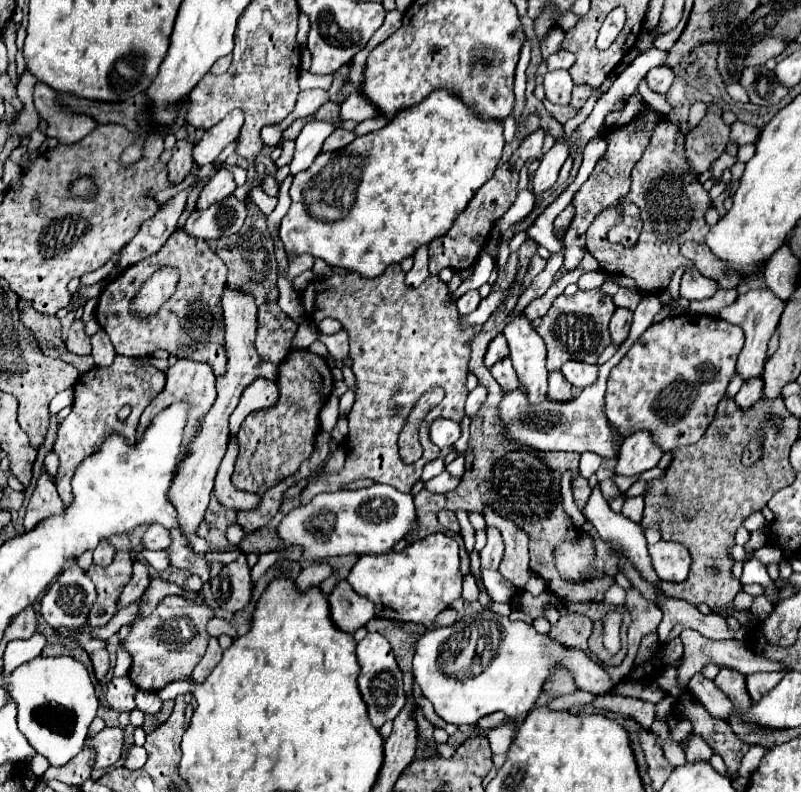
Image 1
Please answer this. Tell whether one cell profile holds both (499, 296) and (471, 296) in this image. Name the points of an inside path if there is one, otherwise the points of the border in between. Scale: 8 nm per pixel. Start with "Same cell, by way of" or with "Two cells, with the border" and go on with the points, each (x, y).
Two cells, with the border (461, 316), (466, 316), (470, 313), (473, 313), (478, 308), (480, 301), (483, 299)

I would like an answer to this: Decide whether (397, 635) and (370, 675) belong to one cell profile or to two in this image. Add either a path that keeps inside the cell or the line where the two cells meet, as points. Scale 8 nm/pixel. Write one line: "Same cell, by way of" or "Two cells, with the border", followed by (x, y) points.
Two cells, with the border (369, 632), (381, 633), (390, 642), (392, 651), (396, 656), (396, 661), (398, 662), (400, 669), (402, 670), (403, 686), (405, 686), (406, 689)

